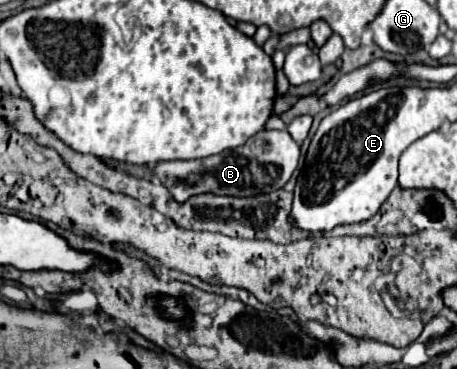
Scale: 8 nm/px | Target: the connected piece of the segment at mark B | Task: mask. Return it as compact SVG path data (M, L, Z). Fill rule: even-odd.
M261 130L247 144L225 150L215 156L197 160L169 160L157 162L153 174L167 188L173 202L183 204L191 196L199 194L219 194L219 196L259 196L269 194L287 184L299 162L299 144L289 138L287 130ZM253 162L257 166L253 166Z

